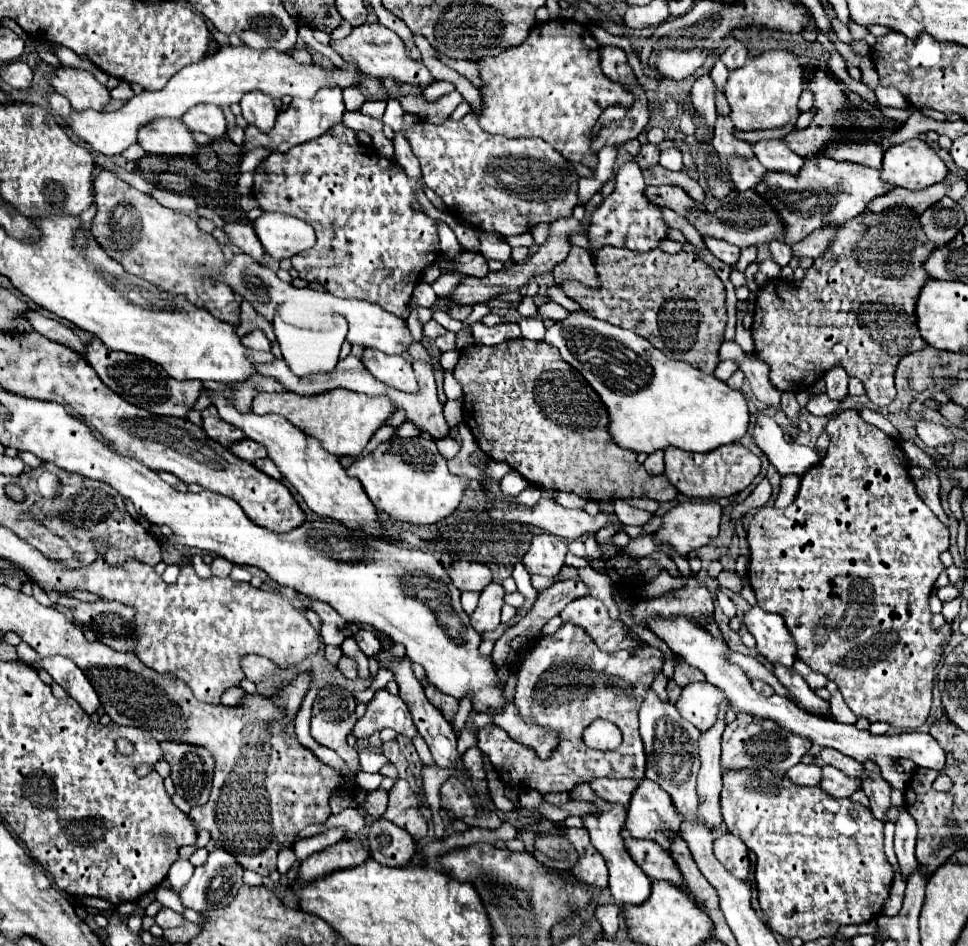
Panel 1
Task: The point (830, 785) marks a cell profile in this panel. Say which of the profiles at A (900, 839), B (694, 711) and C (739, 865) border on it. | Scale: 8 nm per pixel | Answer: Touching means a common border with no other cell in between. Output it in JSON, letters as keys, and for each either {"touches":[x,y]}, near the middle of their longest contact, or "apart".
{"A":"apart","B":"apart","C":"apart"}

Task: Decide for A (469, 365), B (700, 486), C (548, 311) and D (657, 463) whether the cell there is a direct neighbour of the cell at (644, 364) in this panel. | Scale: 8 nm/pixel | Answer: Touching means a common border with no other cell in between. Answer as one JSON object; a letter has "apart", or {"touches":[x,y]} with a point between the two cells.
{"A":{"touches":[596,392]},"B":{"touches":[700,452]},"C":{"touches":[563,318]},"D":{"touches":[655,450]}}

